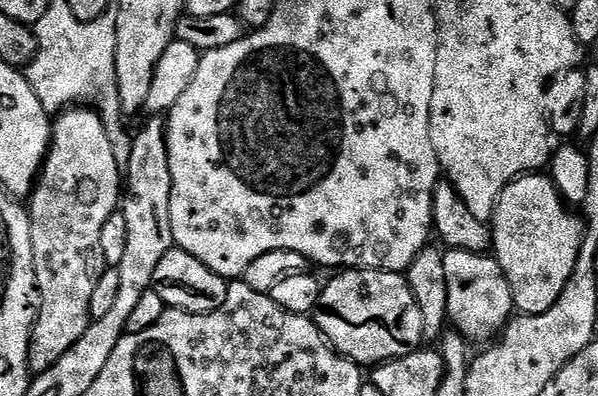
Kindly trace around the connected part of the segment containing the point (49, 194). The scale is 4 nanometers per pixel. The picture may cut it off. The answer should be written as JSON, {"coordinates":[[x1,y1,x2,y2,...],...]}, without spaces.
{"coordinates":[[79,105,74,109,67,109,54,120,51,128,51,147,47,151,47,157,43,160,42,168,35,180,35,189,29,196,29,214,31,216,31,240,33,241,33,269,35,270,35,280,39,290,39,312,35,318,35,327,31,330,31,344,29,345,29,357,27,366,32,372,38,373,57,365,77,341,81,341,81,333,85,333,87,326,91,324,91,314,89,313,89,300,93,297,97,281,109,270,105,261,105,253,101,253,101,225,109,221,109,217,114,211,121,207,121,164,117,157,113,157,113,145,109,141,109,133,105,129,103,119,99,112,87,105]]}

